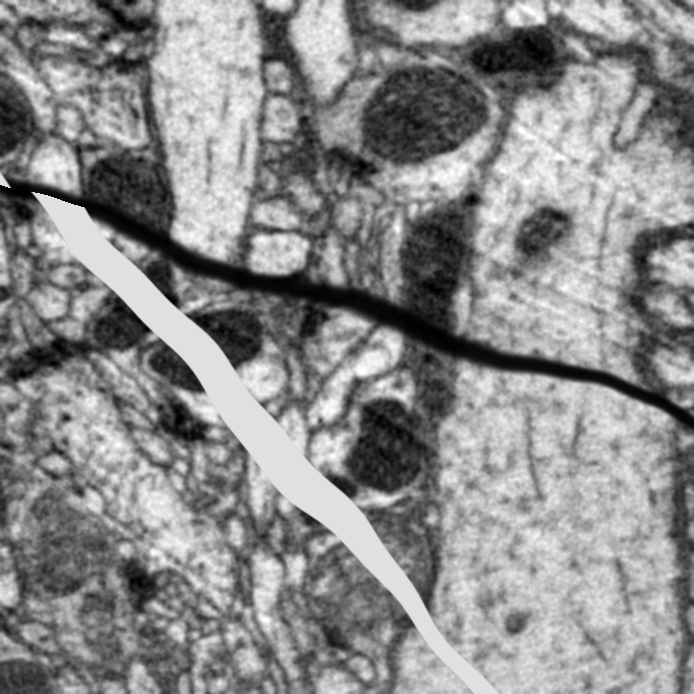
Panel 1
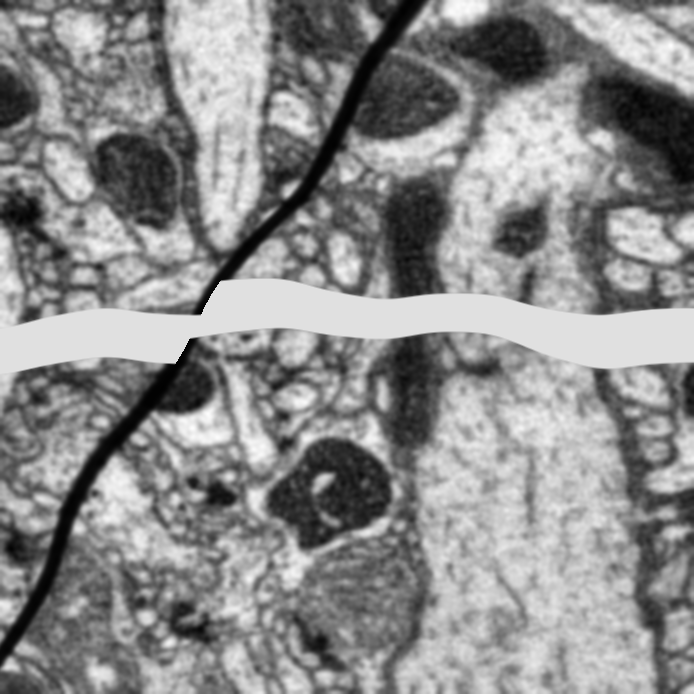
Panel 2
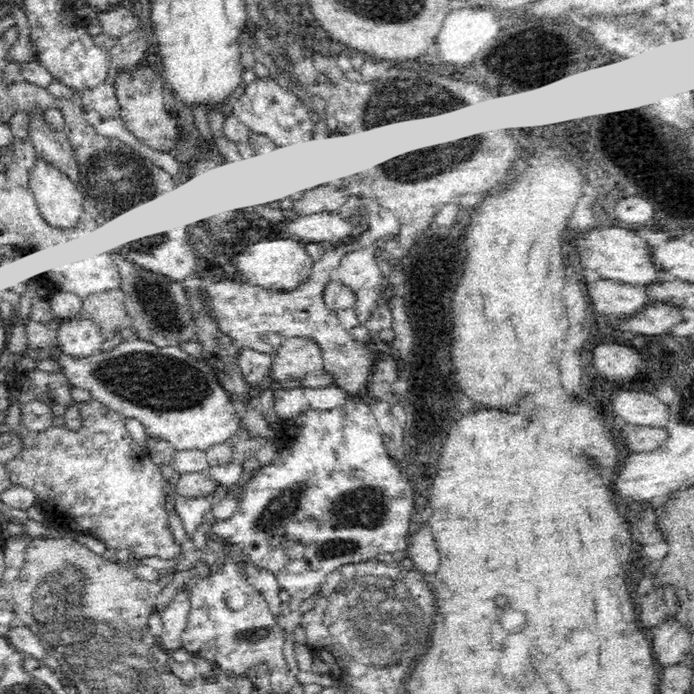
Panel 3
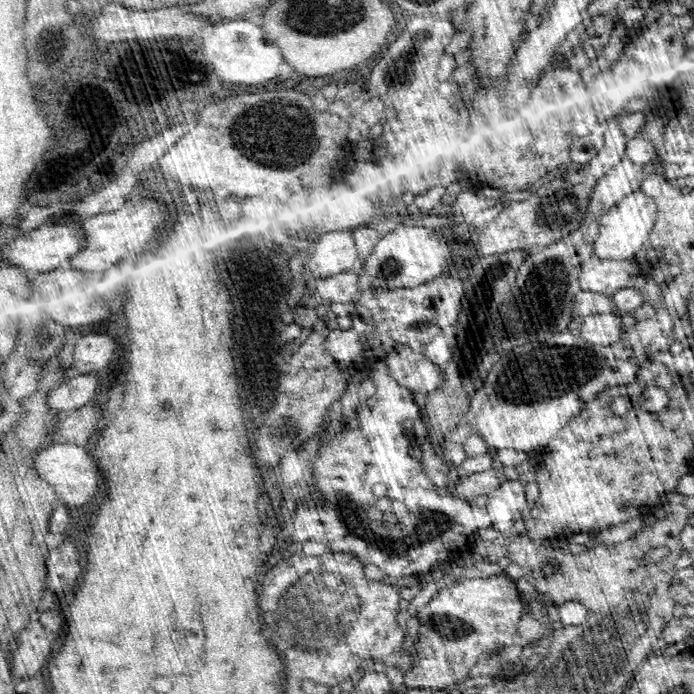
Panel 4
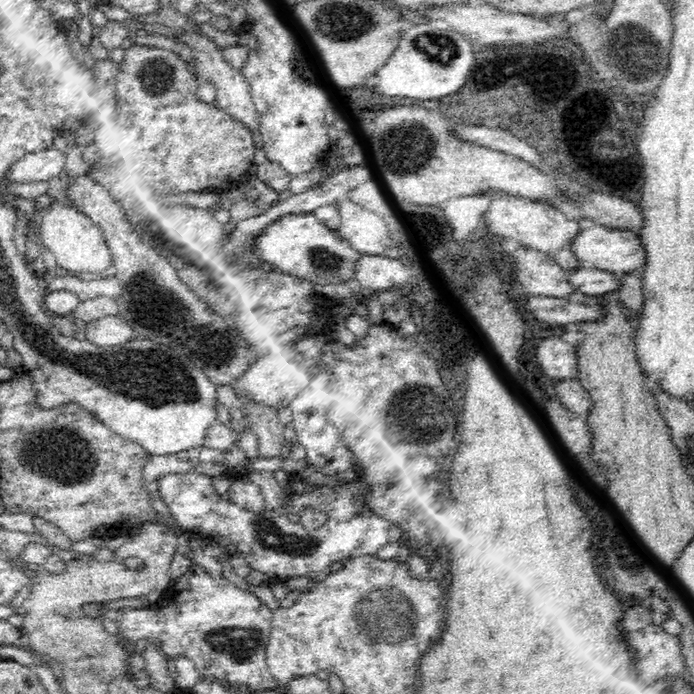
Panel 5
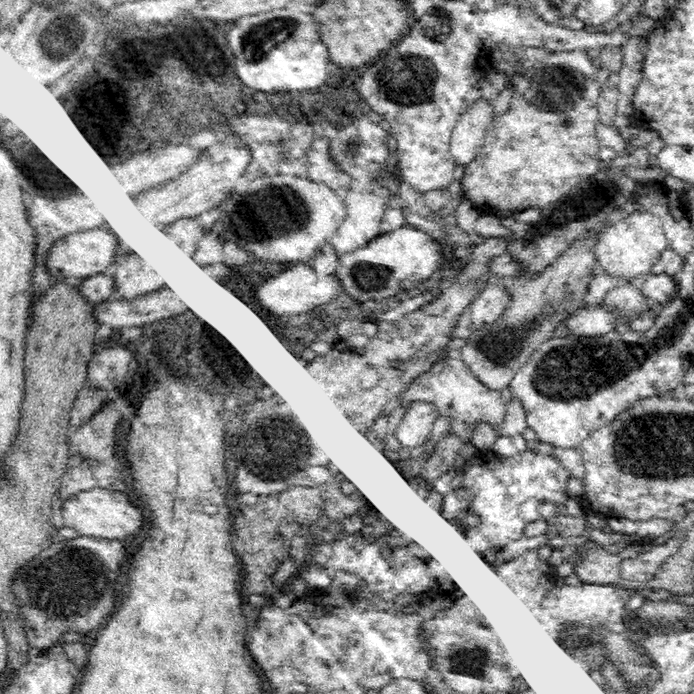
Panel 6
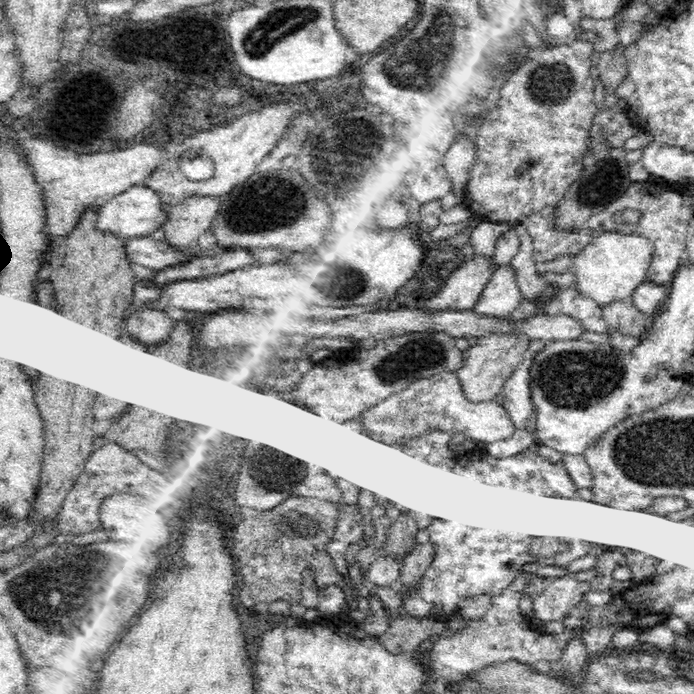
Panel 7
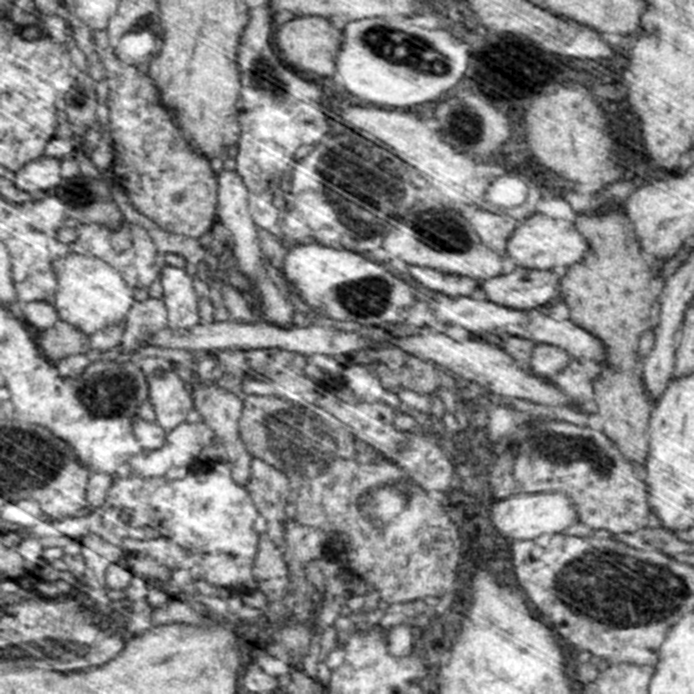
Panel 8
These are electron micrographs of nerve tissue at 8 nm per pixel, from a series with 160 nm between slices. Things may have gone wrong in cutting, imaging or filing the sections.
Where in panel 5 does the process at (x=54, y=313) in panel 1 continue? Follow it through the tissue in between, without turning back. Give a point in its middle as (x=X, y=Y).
(x=108, y=331)

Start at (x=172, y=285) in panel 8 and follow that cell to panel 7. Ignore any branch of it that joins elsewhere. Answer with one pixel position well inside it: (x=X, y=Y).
(x=499, y=296)

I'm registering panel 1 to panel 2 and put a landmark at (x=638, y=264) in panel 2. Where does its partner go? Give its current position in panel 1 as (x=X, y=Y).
(x=650, y=289)

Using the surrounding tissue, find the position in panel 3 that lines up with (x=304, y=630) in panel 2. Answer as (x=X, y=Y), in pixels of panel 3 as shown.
(x=320, y=643)

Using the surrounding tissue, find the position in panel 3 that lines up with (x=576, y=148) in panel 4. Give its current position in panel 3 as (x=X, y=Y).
(x=106, y=129)

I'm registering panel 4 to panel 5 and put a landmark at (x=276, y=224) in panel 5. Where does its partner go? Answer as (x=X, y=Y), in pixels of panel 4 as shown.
(x=421, y=241)

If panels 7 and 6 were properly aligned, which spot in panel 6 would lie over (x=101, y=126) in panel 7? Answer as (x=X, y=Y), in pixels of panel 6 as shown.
(x=104, y=143)

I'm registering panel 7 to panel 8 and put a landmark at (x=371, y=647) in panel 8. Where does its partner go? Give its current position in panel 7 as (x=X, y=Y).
(x=315, y=663)

